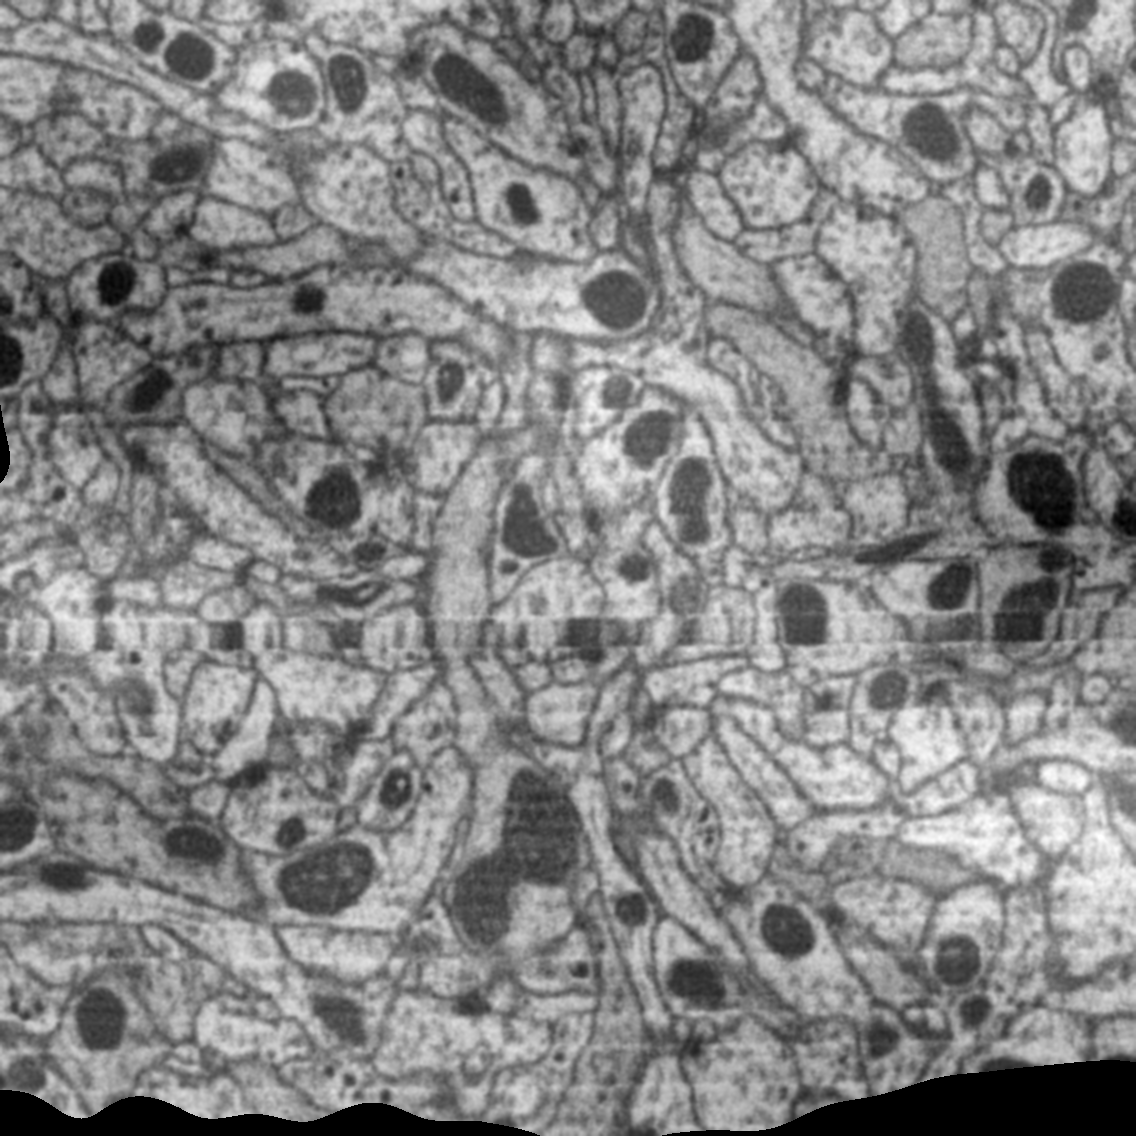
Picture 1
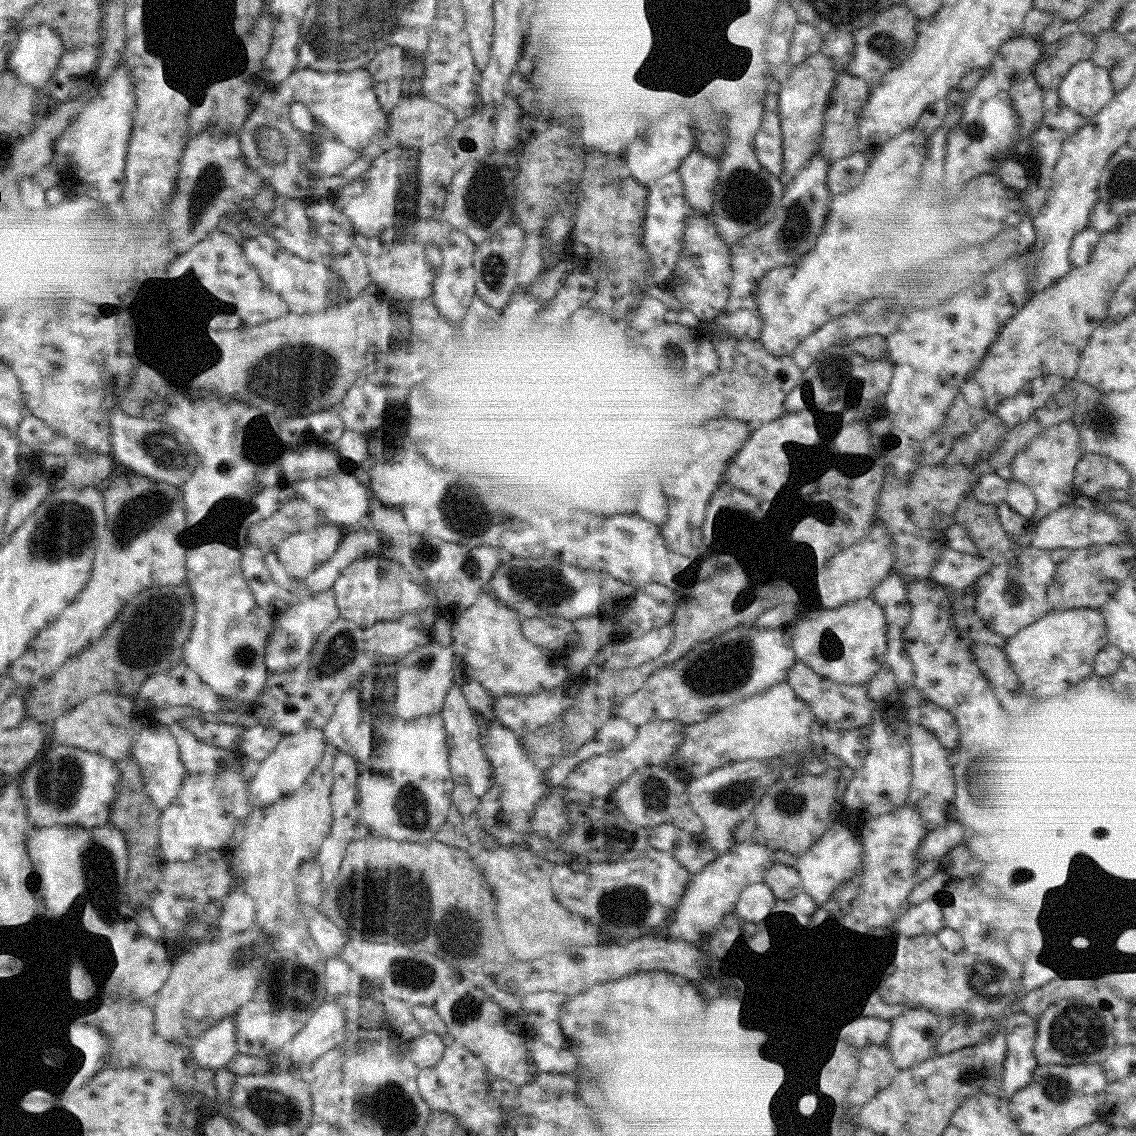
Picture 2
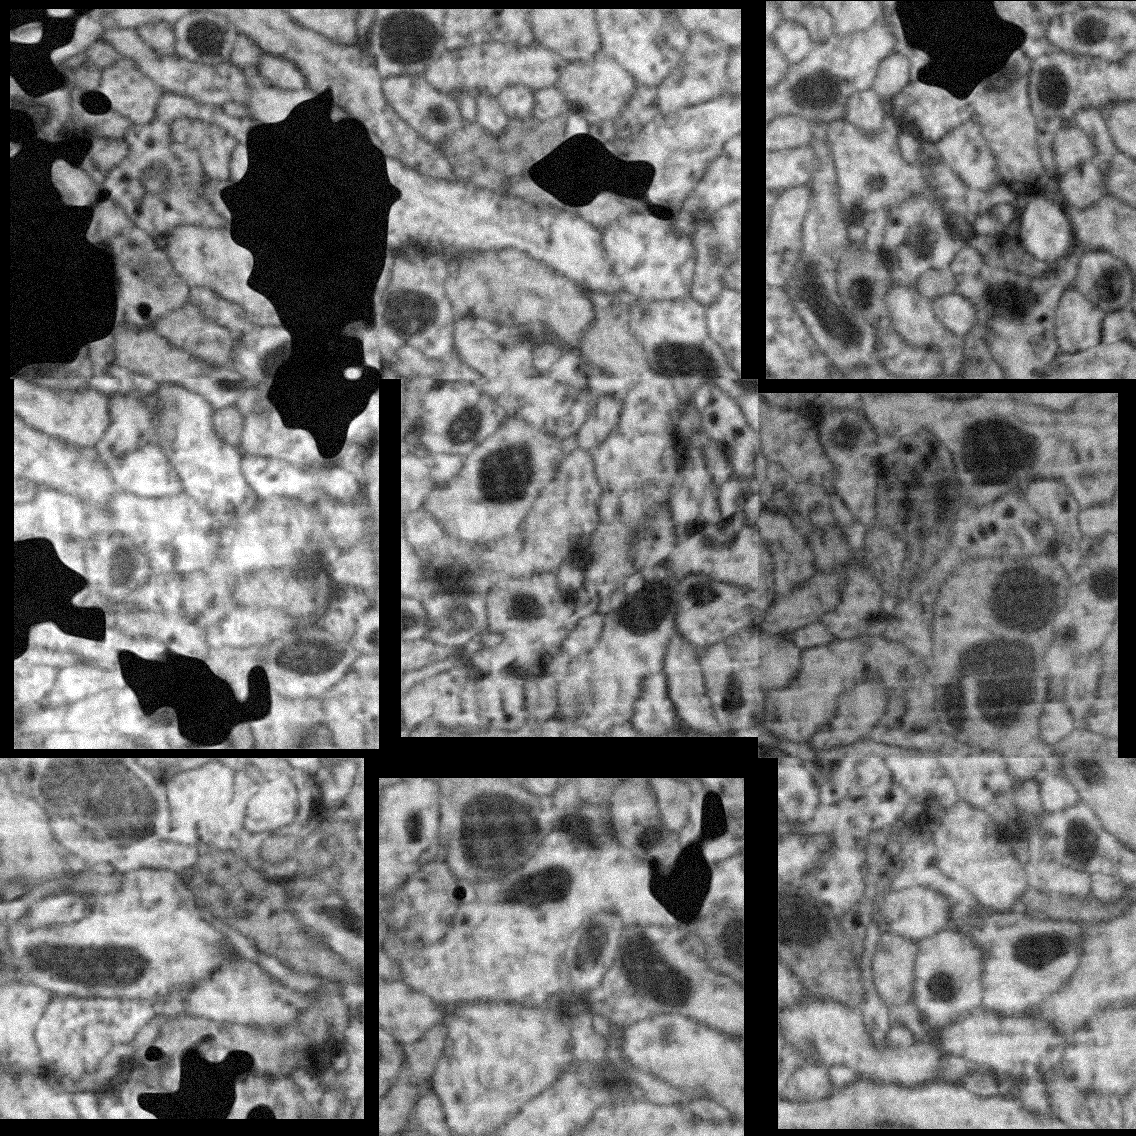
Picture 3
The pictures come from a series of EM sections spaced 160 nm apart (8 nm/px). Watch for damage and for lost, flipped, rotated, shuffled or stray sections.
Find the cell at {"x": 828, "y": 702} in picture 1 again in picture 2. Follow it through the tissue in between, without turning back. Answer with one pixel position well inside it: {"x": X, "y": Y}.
{"x": 347, "y": 731}

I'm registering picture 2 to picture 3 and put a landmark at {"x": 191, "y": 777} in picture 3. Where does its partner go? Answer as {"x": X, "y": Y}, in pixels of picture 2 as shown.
{"x": 367, "y": 106}

